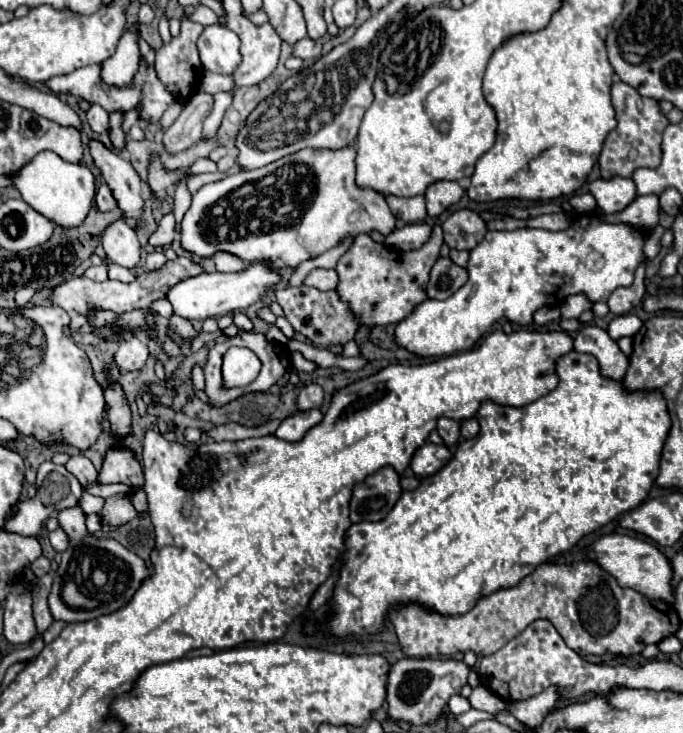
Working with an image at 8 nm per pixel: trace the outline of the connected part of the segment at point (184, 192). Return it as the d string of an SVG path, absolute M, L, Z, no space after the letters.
M184 180L174 190L174 216L176 216L176 224L180 224L180 218L184 216L184 210L188 208L188 202L190 202L190 192L188 192L186 180Z

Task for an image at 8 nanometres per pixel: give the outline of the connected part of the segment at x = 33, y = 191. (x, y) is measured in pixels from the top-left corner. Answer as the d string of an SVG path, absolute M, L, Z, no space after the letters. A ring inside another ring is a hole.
M44 150L36 154L28 164L24 164L14 174L14 186L20 190L22 200L28 202L36 212L50 218L54 224L60 226L78 226L84 220L84 214L88 214L96 188L94 188L94 176L84 164L74 164L62 160L56 152Z

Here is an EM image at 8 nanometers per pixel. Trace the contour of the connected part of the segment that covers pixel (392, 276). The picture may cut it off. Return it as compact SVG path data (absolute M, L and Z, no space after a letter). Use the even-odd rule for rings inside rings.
M434 224L430 240L416 252L398 254L384 244L374 242L368 234L360 234L344 256L340 256L336 272L338 286L336 292L342 302L348 304L348 310L356 318L360 328L366 326L390 326L406 318L412 308L426 300L428 274L438 260L440 246L444 244L442 226Z

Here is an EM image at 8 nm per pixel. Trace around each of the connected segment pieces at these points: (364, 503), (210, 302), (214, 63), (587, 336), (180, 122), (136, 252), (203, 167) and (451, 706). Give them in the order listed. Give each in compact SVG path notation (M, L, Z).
M384 466L374 476L368 476L362 484L354 488L350 500L350 520L382 520L392 510L400 494L402 488L398 482L398 474L392 470L392 466Z
M258 262L256 266L248 266L244 272L236 274L202 272L198 276L186 278L184 282L178 282L168 290L166 300L172 304L176 316L188 320L206 320L206 318L218 318L234 310L246 310L250 304L260 300L270 286L278 282L280 282L278 270L272 270L266 262Z
M220 24L206 26L198 38L198 52L204 70L218 74L232 74L232 70L240 62L238 46L240 38L232 30Z
M582 326L574 338L574 350L582 354L592 354L600 364L600 374L604 378L620 382L628 368L628 356L624 356L618 344L608 336L606 330L598 326Z
M202 90L190 98L176 122L164 132L164 146L168 152L186 150L200 140L202 122L210 114L212 102L212 96Z
M114 220L104 228L102 246L106 258L124 268L134 268L140 260L140 244L136 232L124 220Z
M200 158L192 164L192 174L202 174L202 172L216 172L216 164L210 162L208 158Z
M456 694L456 696L452 696L450 702L448 702L448 710L450 710L454 716L460 716L460 714L464 714L464 712L470 710L470 704L468 704L466 698L462 698L460 694Z

